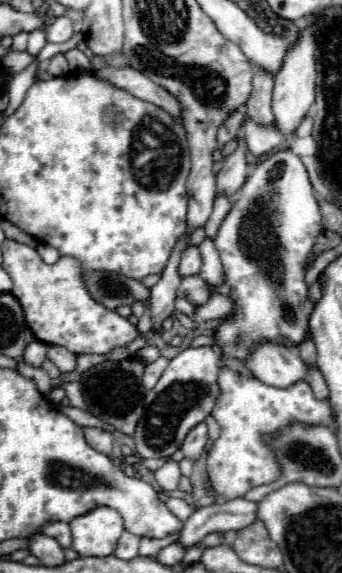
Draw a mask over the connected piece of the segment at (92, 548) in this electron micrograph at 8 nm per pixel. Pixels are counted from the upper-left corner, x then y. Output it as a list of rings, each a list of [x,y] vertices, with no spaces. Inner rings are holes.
[[[93,507],[91,511],[75,517],[71,523],[71,547],[81,557],[105,557],[117,547],[117,539],[123,533],[123,519],[111,507]]]

